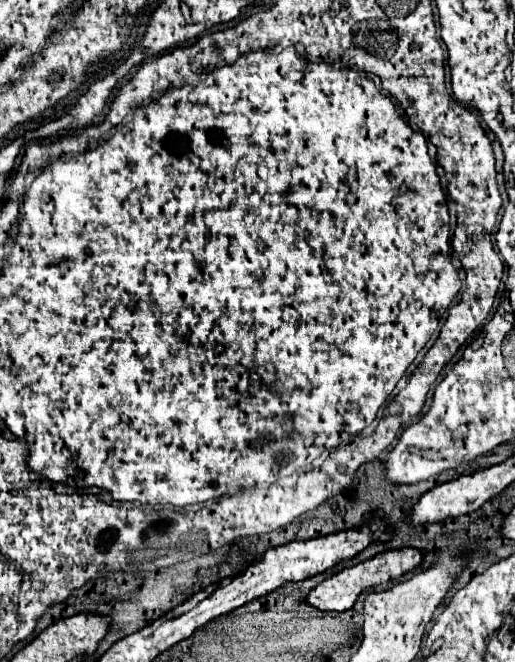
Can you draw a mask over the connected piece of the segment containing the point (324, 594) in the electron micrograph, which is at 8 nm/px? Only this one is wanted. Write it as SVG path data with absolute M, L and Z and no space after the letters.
M400 548L400 550L386 550L382 554L376 554L374 558L366 560L366 562L360 562L352 568L346 568L330 578L326 578L324 582L320 582L312 592L310 596L306 598L308 604L316 606L318 610L324 610L324 612L330 612L330 610L336 610L336 612L344 612L344 610L352 610L354 602L358 600L358 596L366 590L366 588L376 588L380 584L386 584L390 580L396 580L400 576L404 576L406 572L418 568L424 560L424 552L418 550L418 548Z

